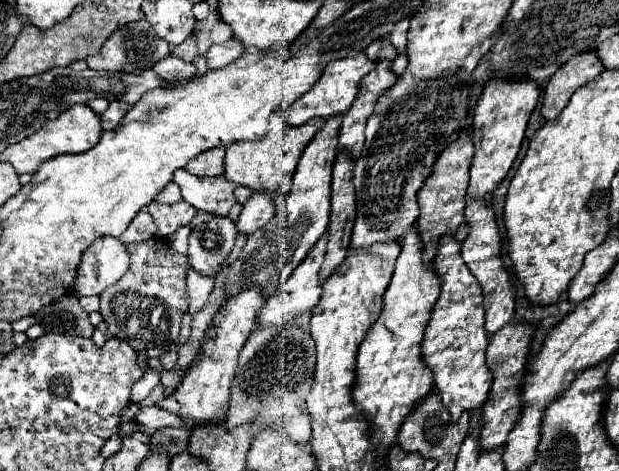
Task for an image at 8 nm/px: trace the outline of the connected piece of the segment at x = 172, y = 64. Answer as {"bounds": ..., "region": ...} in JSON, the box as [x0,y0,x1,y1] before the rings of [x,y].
{"bounds":[153,55,197,83],"region":[[[169,55],[169,57],[161,59],[161,63],[157,63],[157,65],[153,67],[153,71],[155,71],[161,79],[171,81],[171,83],[187,81],[187,79],[195,77],[195,73],[197,73],[197,69],[195,69],[193,63],[183,61],[183,59],[179,59],[179,57],[175,57],[175,55]]]}

